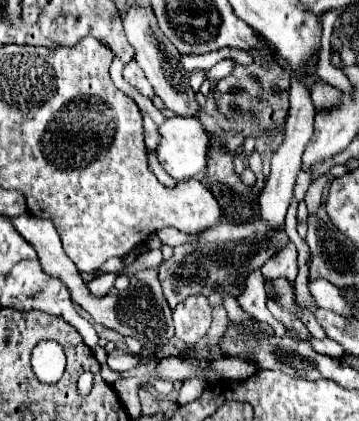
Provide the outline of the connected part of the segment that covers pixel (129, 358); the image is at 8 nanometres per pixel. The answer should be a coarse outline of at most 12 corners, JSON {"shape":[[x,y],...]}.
{"shape":[[126,351],[108,353],[108,367],[122,373],[137,367],[141,359]]}

